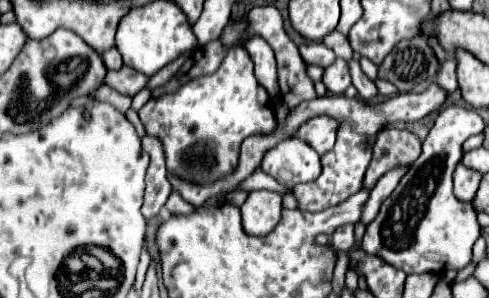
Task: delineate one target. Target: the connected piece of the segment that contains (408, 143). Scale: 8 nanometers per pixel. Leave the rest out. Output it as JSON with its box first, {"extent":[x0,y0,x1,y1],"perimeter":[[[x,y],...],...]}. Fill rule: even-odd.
{"extent":[363,126,421,190],"perimeter":[[[385,126],[377,132],[373,144],[373,158],[363,178],[363,188],[371,190],[377,180],[395,166],[409,166],[421,154],[421,140],[409,132],[395,126]]]}

